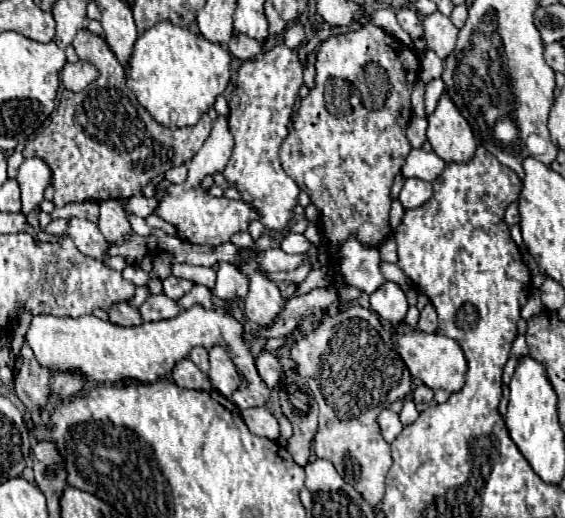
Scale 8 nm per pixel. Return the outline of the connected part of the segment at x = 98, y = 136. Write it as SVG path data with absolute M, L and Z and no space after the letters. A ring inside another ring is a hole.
M81 29L75 39L73 47L79 55L79 59L89 59L101 73L101 77L85 89L85 93L71 95L69 91L61 93L59 107L55 111L55 117L51 117L51 123L23 149L23 157L41 157L51 165L53 171L53 187L55 207L63 207L73 201L105 201L105 199L129 199L129 197L141 197L143 187L157 175L165 173L167 169L175 165L187 163L203 145L203 141L211 133L211 119L209 115L203 115L197 125L193 127L181 127L181 129L169 129L157 123L149 111L137 101L135 93L125 83L125 67L117 61L113 51L107 47L103 35L93 35L87 29Z

